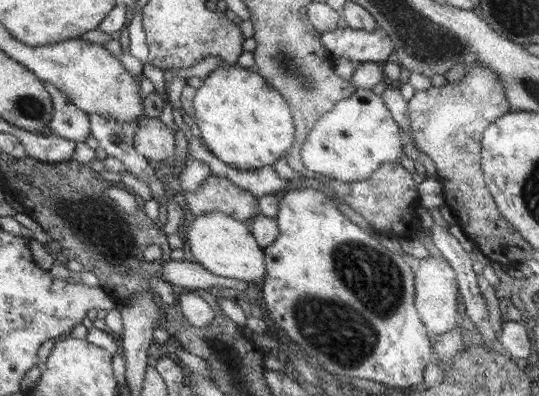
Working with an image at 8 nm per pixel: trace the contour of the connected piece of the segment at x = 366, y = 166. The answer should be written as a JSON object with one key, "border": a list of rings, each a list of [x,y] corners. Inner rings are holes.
{"border":[[[355,89],[351,97],[338,101],[330,112],[318,119],[306,136],[306,142],[302,144],[300,153],[306,172],[322,174],[326,179],[330,178],[333,183],[342,186],[345,183],[369,179],[384,163],[396,162],[400,165],[405,154],[403,146],[400,128],[381,97],[370,89]]]}

